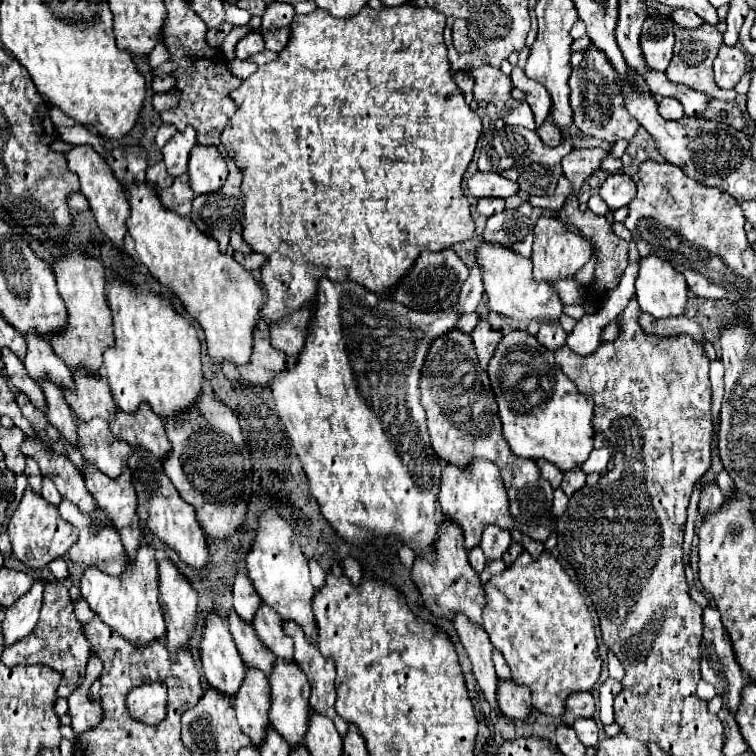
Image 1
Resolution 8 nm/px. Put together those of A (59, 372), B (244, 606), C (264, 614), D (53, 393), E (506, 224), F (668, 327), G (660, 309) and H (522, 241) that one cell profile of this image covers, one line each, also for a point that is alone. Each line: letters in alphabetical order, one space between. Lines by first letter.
A
B
C
D
E H
F
G

